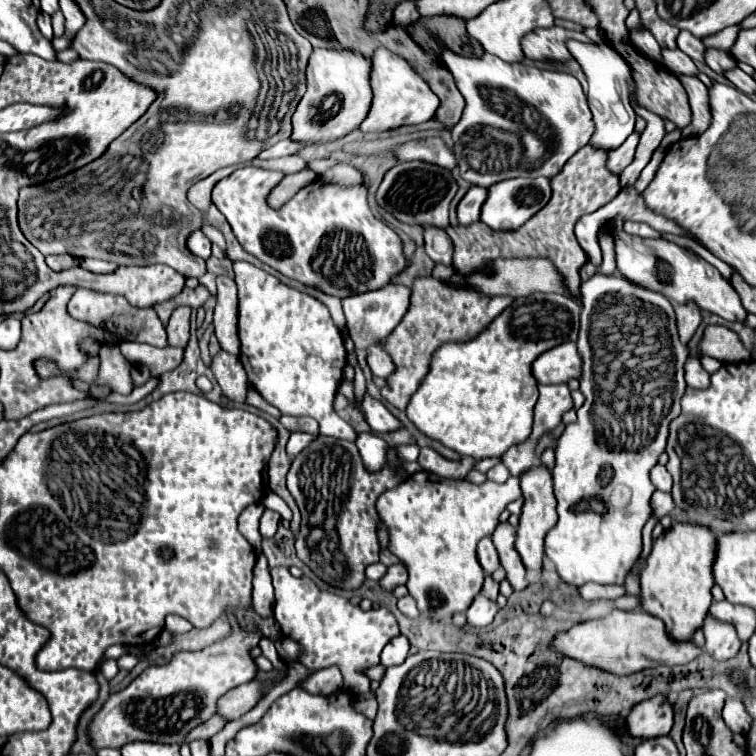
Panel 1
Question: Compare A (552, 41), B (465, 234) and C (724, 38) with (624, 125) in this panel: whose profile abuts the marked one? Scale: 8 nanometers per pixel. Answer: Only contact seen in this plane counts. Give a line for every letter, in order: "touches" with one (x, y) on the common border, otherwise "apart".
A: touches (578, 41)
B: touches (597, 149)
C: apart

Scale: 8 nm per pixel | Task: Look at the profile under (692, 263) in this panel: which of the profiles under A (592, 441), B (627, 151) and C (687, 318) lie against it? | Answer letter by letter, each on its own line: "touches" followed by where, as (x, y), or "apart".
A: touches (644, 288)
B: apart
C: touches (689, 301)

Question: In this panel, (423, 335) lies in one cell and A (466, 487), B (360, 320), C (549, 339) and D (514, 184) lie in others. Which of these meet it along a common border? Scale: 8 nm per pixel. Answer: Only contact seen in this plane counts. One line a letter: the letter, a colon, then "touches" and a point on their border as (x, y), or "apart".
A: apart
B: touches (391, 333)
C: touches (452, 342)
D: apart

